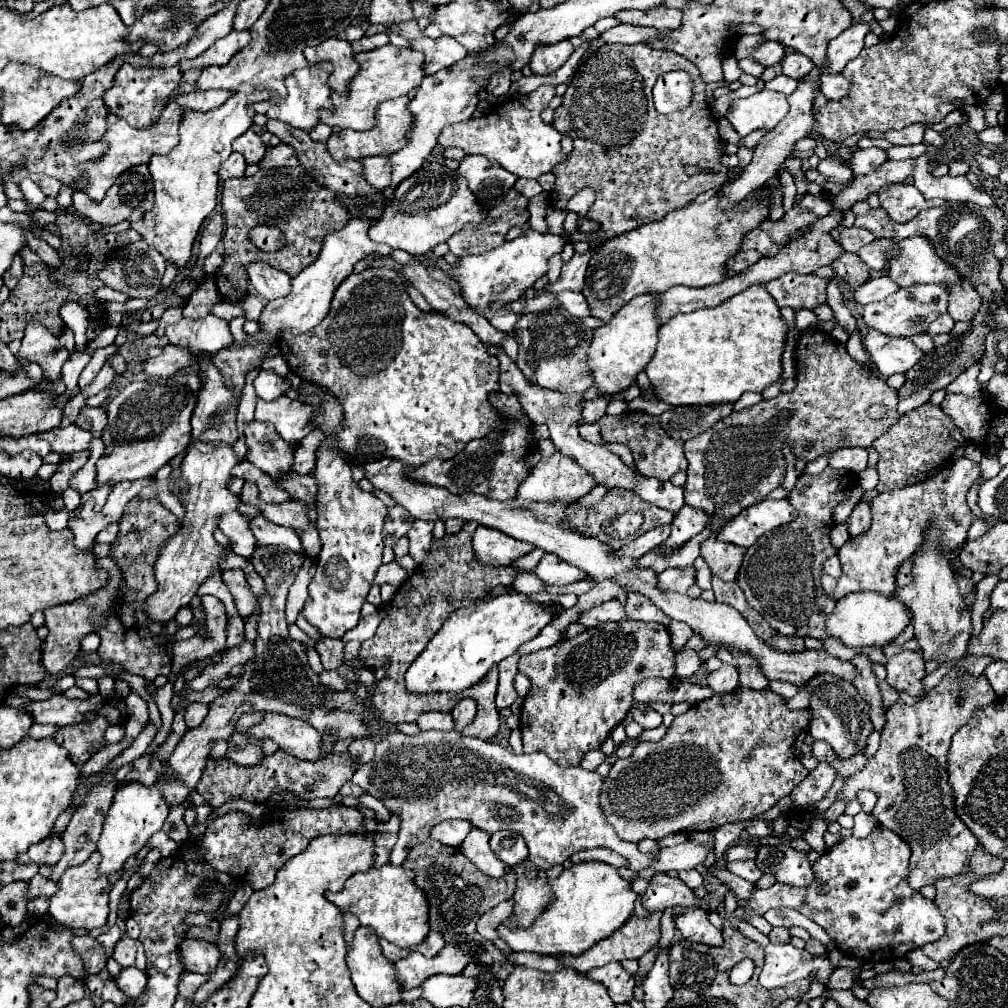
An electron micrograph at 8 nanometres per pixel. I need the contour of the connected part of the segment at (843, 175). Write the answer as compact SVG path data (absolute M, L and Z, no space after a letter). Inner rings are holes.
M839 155L829 157L825 160L821 160L817 170L825 177L827 181L833 181L833 183L849 183L851 181L851 171L848 167L843 165L843 159ZM831 160L835 161L836 164L831 164Z

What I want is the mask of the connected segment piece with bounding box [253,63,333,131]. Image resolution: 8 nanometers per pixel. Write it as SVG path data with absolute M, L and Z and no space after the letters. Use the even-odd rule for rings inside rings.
M317 63L317 65L309 65L305 69L299 69L291 77L287 77L287 81L285 81L285 85L287 85L287 97L283 97L283 99L271 97L269 103L257 103L257 105L253 105L253 111L255 113L263 113L269 119L279 119L283 123L289 123L291 127L311 131L319 123L319 109L333 111L331 87L327 83L329 75L331 75L331 63Z

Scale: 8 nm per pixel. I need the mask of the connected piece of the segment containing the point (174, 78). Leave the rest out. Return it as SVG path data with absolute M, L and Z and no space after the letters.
M125 63L115 79L113 79L113 87L105 91L105 105L107 109L125 119L129 125L133 127L151 127L155 123L155 119L159 119L163 107L167 107L171 93L179 87L183 73L179 71L179 67L171 67L171 69L155 69L155 67L143 67L143 69L135 69L129 63Z

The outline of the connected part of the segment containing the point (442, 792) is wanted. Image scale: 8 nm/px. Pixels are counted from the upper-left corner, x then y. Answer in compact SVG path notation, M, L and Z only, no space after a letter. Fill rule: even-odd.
M387 731L377 741L377 751L373 761L361 765L353 779L355 785L367 789L369 795L383 801L389 811L413 811L413 817L423 817L423 829L413 819L401 819L399 827L399 841L391 853L393 865L403 865L409 855L409 849L415 843L423 843L429 839L431 827L447 819L465 819L473 827L493 835L501 829L511 829L525 837L529 851L528 859L539 869L547 871L553 865L565 863L573 853L595 849L595 847L609 847L621 853L633 871L647 869L653 861L657 851L641 853L635 843L623 841L615 835L615 829L607 823L603 809L599 807L599 793L603 787L603 779L595 771L585 771L581 767L561 767L551 761L545 753L531 753L531 755L515 755L499 743L483 741L475 737L467 737L457 731L423 731L419 735L403 735L399 731Z

